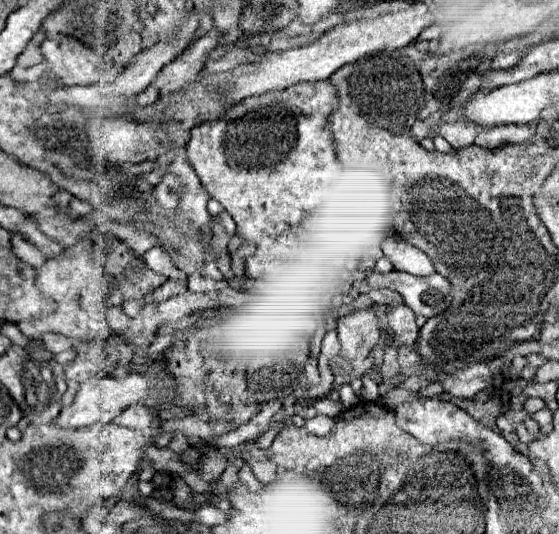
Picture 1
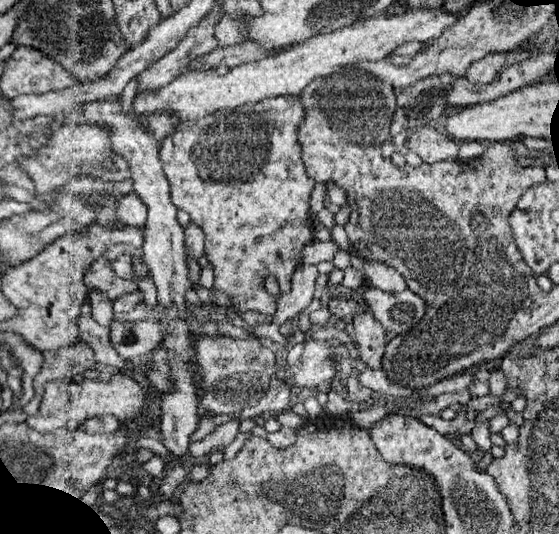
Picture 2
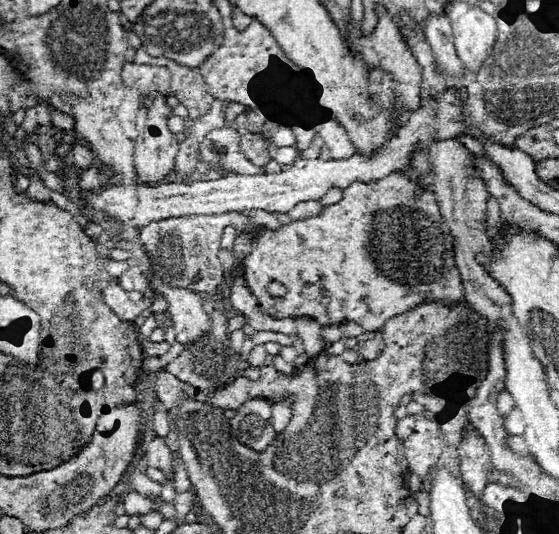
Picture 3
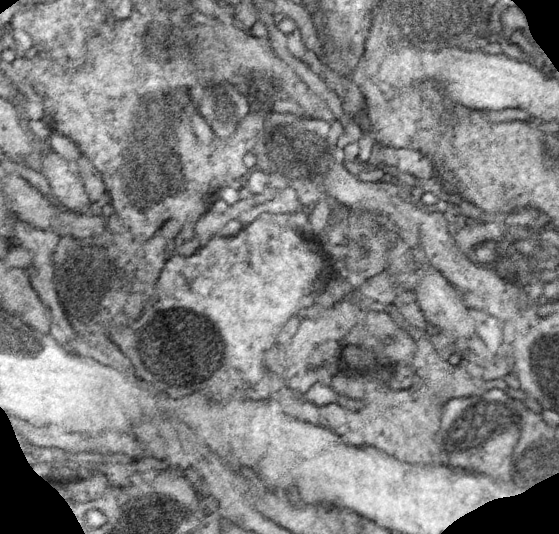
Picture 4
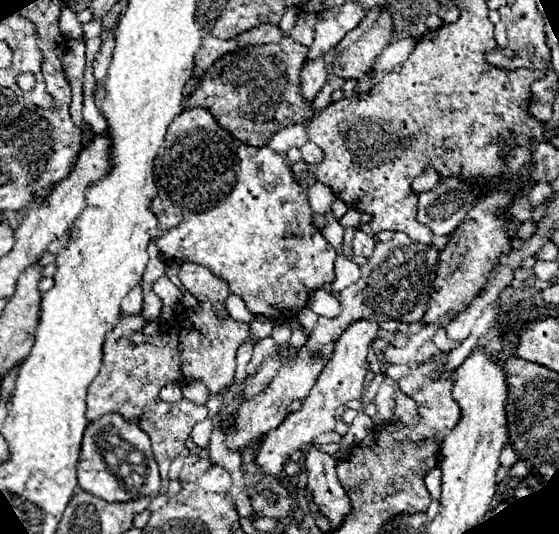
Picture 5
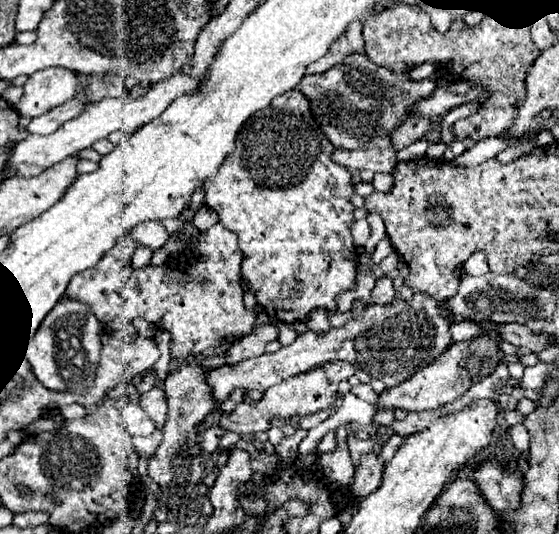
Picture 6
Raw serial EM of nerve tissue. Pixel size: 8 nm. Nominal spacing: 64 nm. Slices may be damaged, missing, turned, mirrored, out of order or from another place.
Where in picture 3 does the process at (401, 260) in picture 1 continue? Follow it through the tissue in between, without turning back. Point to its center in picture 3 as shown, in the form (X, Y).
(281, 418)

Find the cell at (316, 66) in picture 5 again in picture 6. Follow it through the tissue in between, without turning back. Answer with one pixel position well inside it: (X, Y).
(414, 128)

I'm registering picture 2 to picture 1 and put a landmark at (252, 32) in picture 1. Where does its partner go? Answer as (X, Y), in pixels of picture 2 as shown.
(227, 43)

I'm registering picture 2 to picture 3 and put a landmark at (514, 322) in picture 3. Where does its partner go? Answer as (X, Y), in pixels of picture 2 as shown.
(314, 47)

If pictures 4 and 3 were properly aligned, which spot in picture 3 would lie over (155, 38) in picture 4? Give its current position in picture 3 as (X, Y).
(277, 528)

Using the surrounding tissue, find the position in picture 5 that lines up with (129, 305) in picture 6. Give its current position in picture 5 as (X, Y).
(148, 384)

